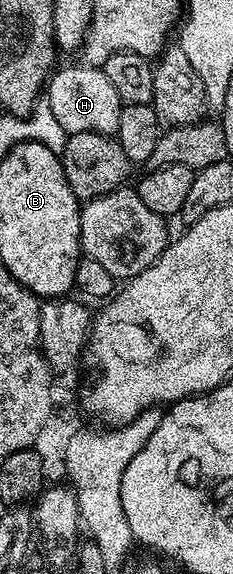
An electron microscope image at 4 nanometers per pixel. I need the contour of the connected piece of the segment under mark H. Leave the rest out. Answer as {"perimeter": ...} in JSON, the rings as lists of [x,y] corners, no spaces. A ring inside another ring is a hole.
{"perimeter":[[[87,64],[79,65],[64,67],[61,65],[46,83],[46,100],[58,124],[62,124],[64,133],[67,135],[78,132],[115,135],[122,103],[118,92],[114,92],[114,84],[106,80],[103,69]]]}

